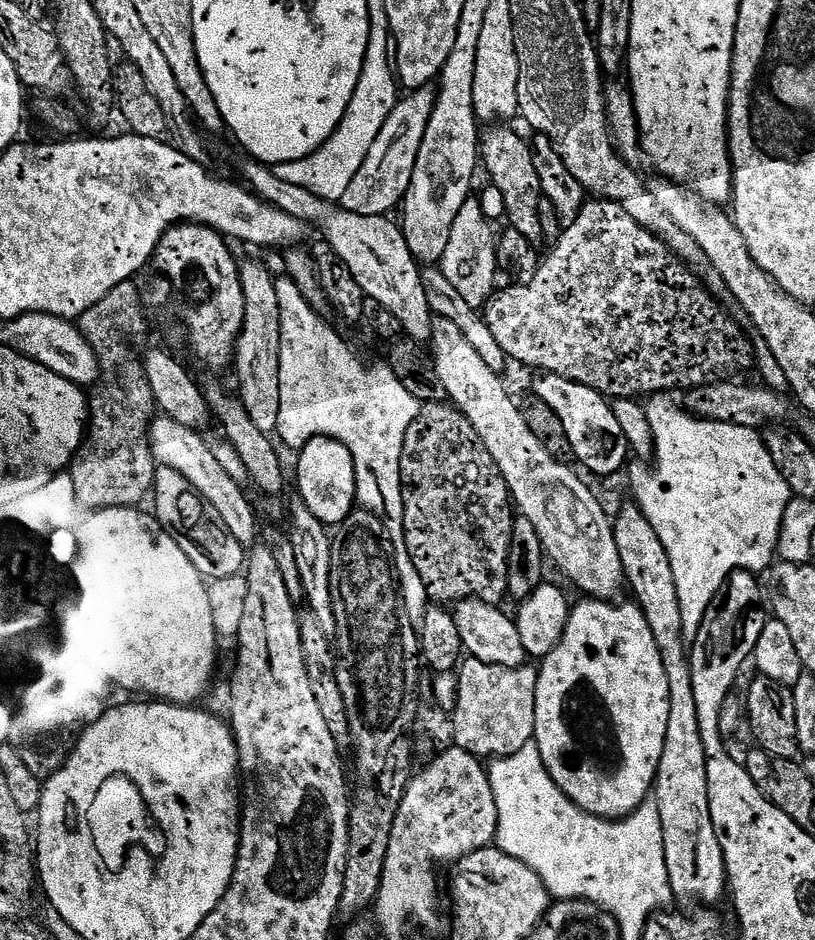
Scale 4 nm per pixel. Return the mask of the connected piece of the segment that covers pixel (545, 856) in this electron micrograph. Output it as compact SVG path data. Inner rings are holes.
M529 748L518 755L493 759L488 769L500 812L500 826L495 839L496 846L510 854L511 857L518 857L519 860L527 862L536 872L544 876L551 867L552 843L550 842L552 836L556 836L556 792L559 792L562 787L553 778L545 755L543 757L535 750Z

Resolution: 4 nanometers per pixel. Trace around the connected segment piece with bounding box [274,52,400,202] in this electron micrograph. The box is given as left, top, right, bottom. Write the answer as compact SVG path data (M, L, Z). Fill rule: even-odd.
M376 52L369 53L367 62L364 64L363 77L360 79L359 88L355 92L349 110L335 134L323 147L307 156L306 159L277 165L274 171L278 178L306 188L323 199L341 201L357 175L369 163L370 154L400 101L400 94L398 94L400 84L395 59L393 55L391 58L388 54L377 54Z

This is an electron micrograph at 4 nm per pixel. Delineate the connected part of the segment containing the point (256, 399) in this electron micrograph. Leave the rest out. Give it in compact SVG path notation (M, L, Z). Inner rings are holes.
M256 263L241 265L241 278L246 296L247 321L242 338L252 347L256 357L252 360L252 402L247 405L254 422L267 434L276 434L282 413L282 386L279 384L283 372L283 355L286 354L283 336L285 309L279 304L275 277L269 270Z

